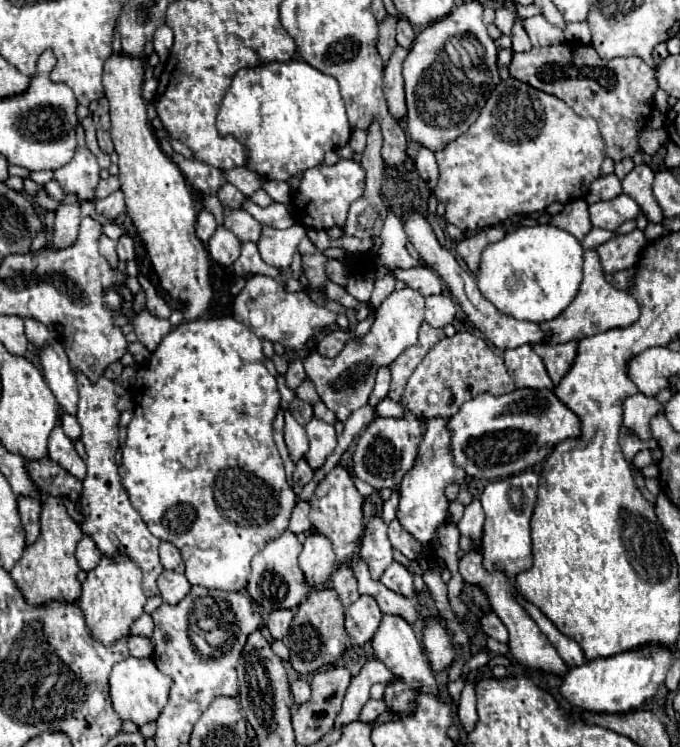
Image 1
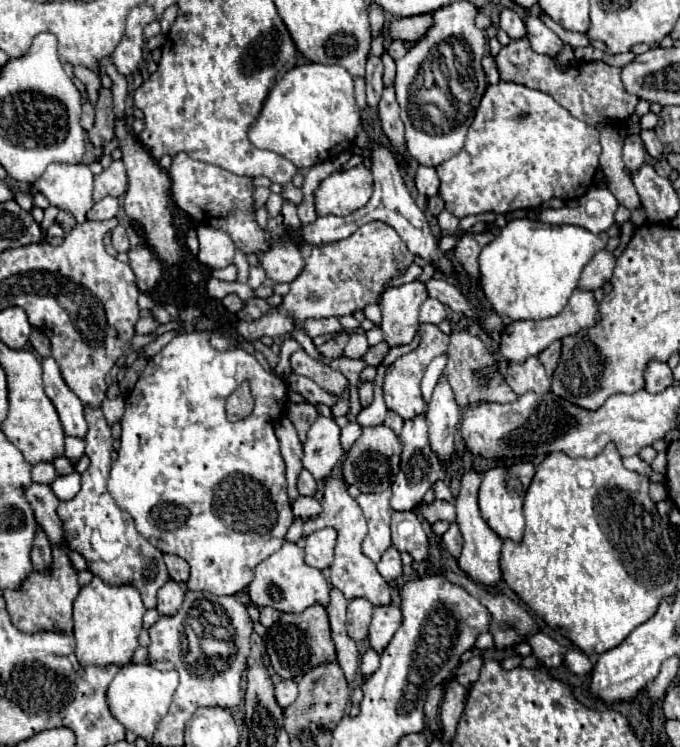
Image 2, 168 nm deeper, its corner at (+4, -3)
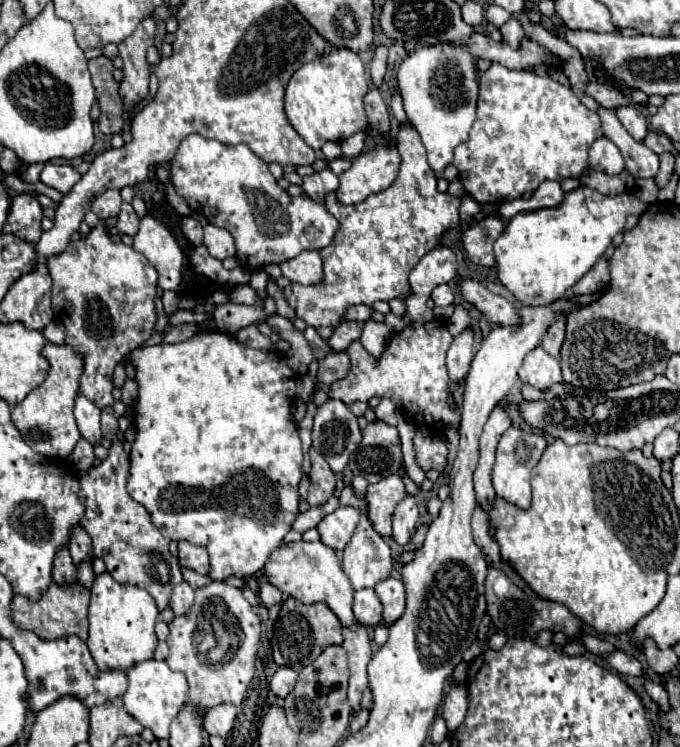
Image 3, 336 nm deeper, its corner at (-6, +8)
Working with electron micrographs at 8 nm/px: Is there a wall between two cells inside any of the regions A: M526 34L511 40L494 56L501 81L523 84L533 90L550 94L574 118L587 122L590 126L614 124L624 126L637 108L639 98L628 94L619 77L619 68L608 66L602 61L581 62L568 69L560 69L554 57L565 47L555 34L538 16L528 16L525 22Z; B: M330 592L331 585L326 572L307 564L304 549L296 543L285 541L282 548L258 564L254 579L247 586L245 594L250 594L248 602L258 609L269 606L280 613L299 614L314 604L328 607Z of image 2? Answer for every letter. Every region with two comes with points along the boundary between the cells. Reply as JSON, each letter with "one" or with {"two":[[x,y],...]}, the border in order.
{"A":{"two":[[525,34],[530,46],[537,53],[544,53],[552,58]]},"B":"one"}

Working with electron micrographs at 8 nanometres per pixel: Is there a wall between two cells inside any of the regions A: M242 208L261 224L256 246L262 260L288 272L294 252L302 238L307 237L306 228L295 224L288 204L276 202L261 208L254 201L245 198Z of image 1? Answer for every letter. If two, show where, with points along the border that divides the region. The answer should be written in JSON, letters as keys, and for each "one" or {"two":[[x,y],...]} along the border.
{"A":{"two":[[261,224],[267,223],[276,228],[286,228],[294,224]]}}

